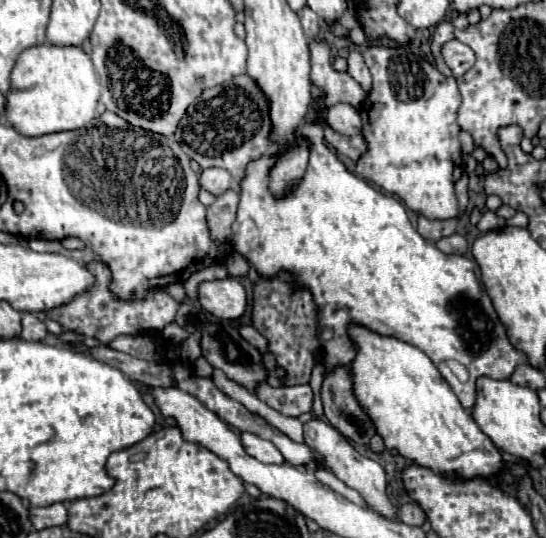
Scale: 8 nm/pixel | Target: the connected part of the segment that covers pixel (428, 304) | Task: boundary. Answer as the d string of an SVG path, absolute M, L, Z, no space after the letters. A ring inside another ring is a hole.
M315 87L315 89L313 89L313 105L311 105L311 109L309 109L307 121L305 121L303 127L299 129L299 135L305 137L305 139L309 139L309 141L313 143L313 147L311 147L311 157L309 157L309 167L307 167L307 173L305 173L303 181L301 181L299 185L295 185L295 187L289 191L289 195L285 195L285 197L281 197L281 199L275 199L275 197L269 193L269 189L267 189L267 177L269 177L269 169L275 165L275 155L267 155L267 157L261 157L261 159L257 159L257 161L249 163L247 175L245 175L245 179L241 181L241 191L239 191L239 197L241 197L241 199L239 199L237 219L235 219L235 223L233 223L231 247L233 247L237 253L243 253L243 257L247 257L247 259L255 265L255 269L257 269L259 275L271 277L271 275L275 275L277 271L287 269L287 271L291 271L291 273L297 277L297 281L299 281L301 285L307 285L307 287L311 289L313 299L315 299L315 303L317 303L317 307L319 307L319 341L321 341L323 351L325 351L325 355L323 355L323 357L325 357L325 363L323 363L323 365L327 373L335 371L335 367L339 367L339 365L349 365L349 363L351 363L351 339L349 339L349 335L347 335L347 325L349 325L349 323L357 323L357 325L363 325L363 327L367 327L367 329L371 329L371 331L375 331L375 333L389 335L389 337L397 337L397 339L401 339L401 341L405 341L405 343L411 343L411 345L419 347L419 349L435 363L435 367L437 367L437 371L443 375L443 379L451 385L451 389L453 389L453 393L457 395L457 399L461 401L461 405L463 405L467 411L471 411L473 405L475 405L475 399L477 399L475 381L477 381L479 377L511 379L515 367L517 367L519 363L527 361L527 355L521 353L521 351L517 351L517 349L509 343L509 339L507 339L507 335L505 335L505 329L503 329L503 325L501 325L501 321L499 321L499 317L497 317L497 313L495 313L495 309L493 309L493 305L491 305L491 299L487 297L485 285L483 285L483 281L481 281L481 279L477 277L477 273L475 273L477 263L475 263L475 261L469 261L469 259L465 259L465 257L459 257L459 255L445 255L445 253L441 253L433 243L429 243L427 239L423 239L423 237L411 227L411 223L409 223L409 219L407 219L407 213L405 213L405 207L403 207L401 201L397 201L393 195L385 195L385 193L373 189L365 179L361 179L361 177L357 177L357 175L353 175L353 173L349 173L347 167L337 159L337 155L335 155L327 145L323 145L323 127L317 123L317 121L319 121L319 115L323 115L323 111L321 111L321 107L319 107L319 99L323 99L323 97L325 97L325 91L319 89L319 87ZM451 359L455 359L455 361L459 361L459 363L463 363L463 365L469 367L471 377L469 377L467 383L461 383L461 381L453 375L453 371L451 371L449 365L447 365L447 361L451 361Z

